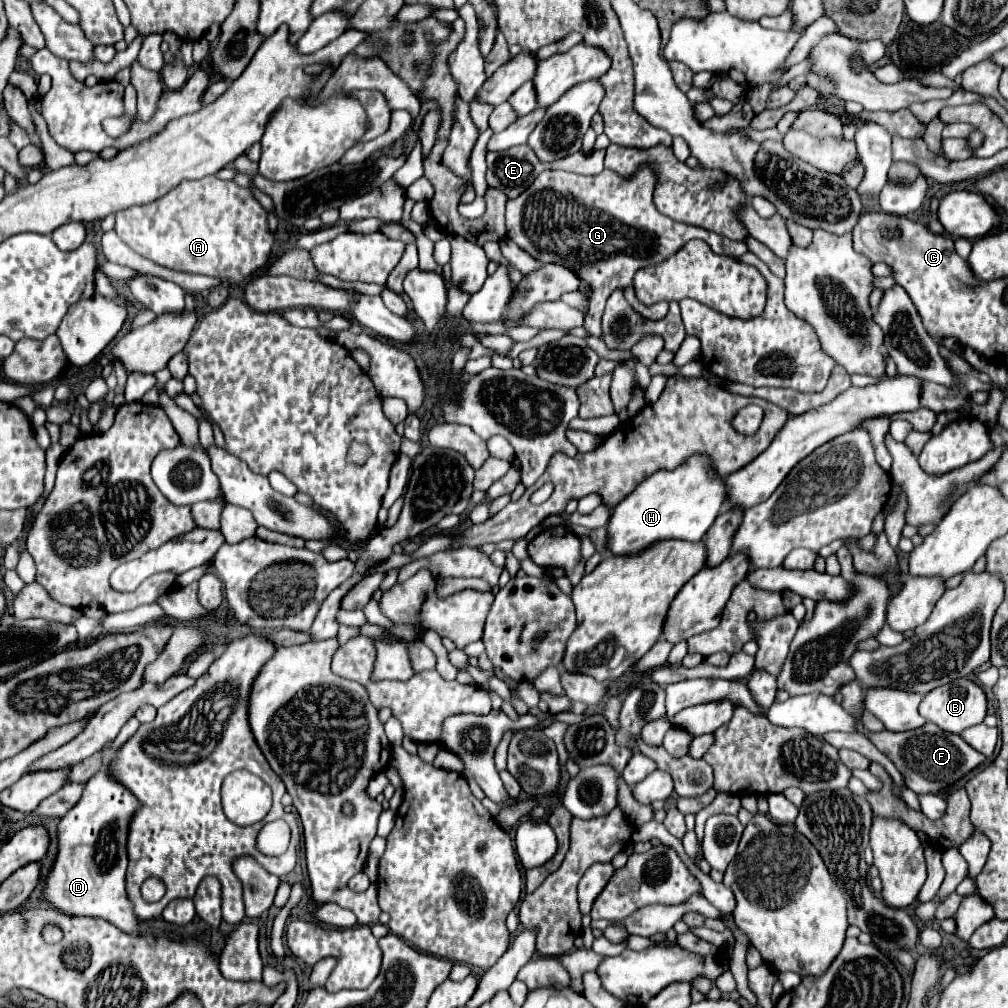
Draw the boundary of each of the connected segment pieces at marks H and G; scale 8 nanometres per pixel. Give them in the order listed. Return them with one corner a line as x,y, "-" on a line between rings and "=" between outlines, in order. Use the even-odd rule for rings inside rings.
694,456
682,468
662,470
648,476
622,504
618,504
606,526
606,550
612,556
634,556
650,548
650,544
660,540
688,540
700,542
708,532
710,524
716,520
724,504
724,480
714,476
710,468
704,466
706,460
=
640,168
630,180
620,178
608,169
596,176
550,170
542,172
534,184
522,192
522,196
508,200
506,204
508,238
540,262
570,268
580,278
582,286
590,288
590,312
584,320
584,328
596,338
602,338
600,320
604,304
614,288
630,284
640,268
668,260
682,248
682,244
698,238
704,240
716,254
742,256
748,252
744,242
728,242
716,232
706,232
704,228
686,226
662,216
652,202
654,184
656,178
650,168
-
562,196
574,198
578,208
582,206
594,212
562,212

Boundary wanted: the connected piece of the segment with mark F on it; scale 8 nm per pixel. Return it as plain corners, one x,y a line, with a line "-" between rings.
854,680
850,684
846,684
842,690
842,708
854,716
860,734
868,736
878,748
880,752
884,752
900,770
906,786
910,790
914,790
916,794
936,794
942,788
948,788
952,782
956,782
960,776
968,774
972,768
976,768
978,764
984,762
984,756
980,752
976,752
972,746
968,746
960,736
956,734
948,734
942,732
936,724
924,724
918,730
908,730
908,732
890,732
890,730
882,730
882,732
870,732
862,726
860,716
860,704
862,704
862,688
860,684

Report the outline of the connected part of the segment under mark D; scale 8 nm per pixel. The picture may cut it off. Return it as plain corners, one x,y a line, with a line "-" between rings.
106,770
86,782
78,804
58,824
58,850
44,880
44,904
66,916
94,916
108,920
126,934
140,934
134,904
126,894
126,832
138,806
126,788
106,776

